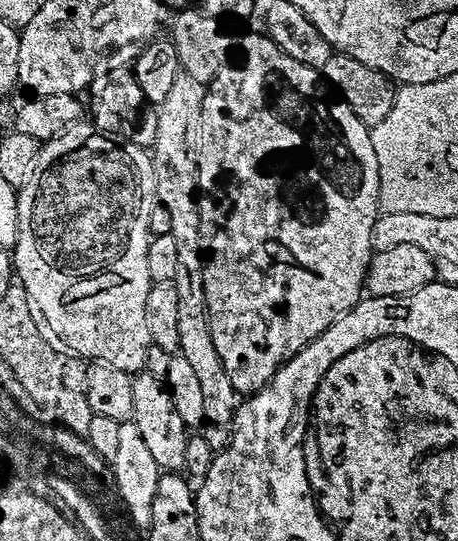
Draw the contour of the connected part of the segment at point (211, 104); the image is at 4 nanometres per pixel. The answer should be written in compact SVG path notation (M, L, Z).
M264 32L249 34L246 38L244 35L239 42L239 54L240 50L241 59L239 59L238 62L236 62L236 60L230 61L225 65L224 68L213 77L213 81L208 83L205 91L203 116L201 117L200 145L197 147L197 189L199 191L197 207L199 208L201 249L204 251L203 257L205 259L205 267L203 268L203 292L207 292L207 312L209 313L211 340L215 340L215 352L219 352L219 360L223 360L223 368L227 372L227 376L231 376L231 384L235 384L238 395L248 396L250 394L256 394L257 391L263 389L263 387L273 379L278 368L284 366L289 359L295 357L307 343L314 342L336 318L342 318L348 310L352 310L353 307L361 301L363 291L365 290L365 278L369 275L369 261L373 259L375 253L373 249L373 229L377 223L381 201L379 200L379 160L375 160L375 144L371 144L370 127L365 126L363 120L359 120L359 116L355 116L355 112L351 112L351 108L347 108L345 102L334 96L322 85L322 75L318 73L318 71L312 70L307 64L299 64L299 60L291 60L291 56L287 56L287 52L283 52L283 48L279 48L273 43L269 35Z

